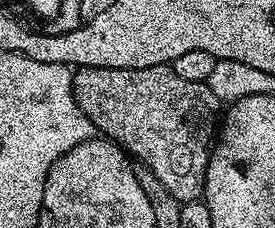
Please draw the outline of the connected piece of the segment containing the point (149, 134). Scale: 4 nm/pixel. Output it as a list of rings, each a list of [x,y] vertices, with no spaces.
[[[158,64],[157,66],[145,66],[144,68],[81,68],[72,75],[71,85],[73,86],[73,98],[77,102],[77,106],[81,106],[85,118],[89,118],[92,129],[100,137],[112,140],[128,156],[138,161],[142,167],[148,168],[153,174],[157,174],[157,182],[161,182],[161,186],[165,186],[165,190],[169,190],[169,194],[173,194],[173,198],[186,202],[202,197],[209,158],[217,139],[217,125],[221,120],[221,102],[217,98],[217,94],[213,94],[213,90],[209,90],[209,86],[205,82],[185,82],[185,78],[181,78],[181,74],[177,74],[171,64]]]

